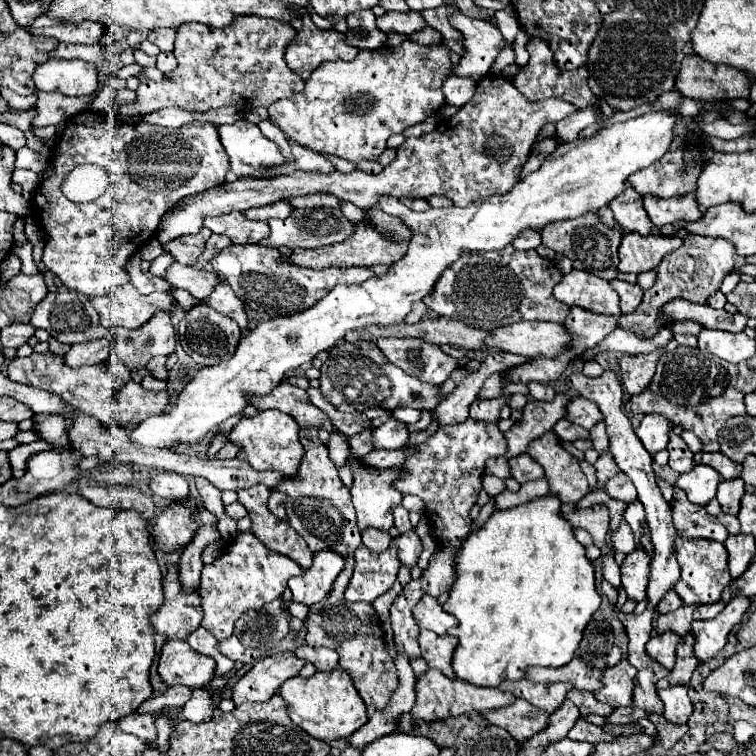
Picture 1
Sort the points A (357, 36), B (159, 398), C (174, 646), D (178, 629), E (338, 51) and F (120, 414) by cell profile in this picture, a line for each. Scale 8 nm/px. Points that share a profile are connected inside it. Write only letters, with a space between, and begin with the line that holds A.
A
B F
C
D
E

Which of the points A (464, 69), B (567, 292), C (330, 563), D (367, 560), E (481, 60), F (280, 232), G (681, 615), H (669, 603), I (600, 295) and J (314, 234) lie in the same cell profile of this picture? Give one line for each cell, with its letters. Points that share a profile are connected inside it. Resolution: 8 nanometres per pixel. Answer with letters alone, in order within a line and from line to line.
A E
B I
C
D
F J
G
H

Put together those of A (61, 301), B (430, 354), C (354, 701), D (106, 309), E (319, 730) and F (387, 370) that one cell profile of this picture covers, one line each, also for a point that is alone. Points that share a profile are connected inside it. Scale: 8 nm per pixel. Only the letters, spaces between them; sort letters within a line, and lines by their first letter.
A
B
C E
D
F

